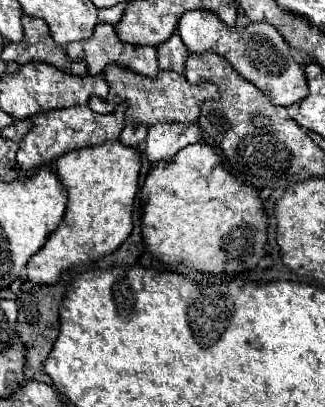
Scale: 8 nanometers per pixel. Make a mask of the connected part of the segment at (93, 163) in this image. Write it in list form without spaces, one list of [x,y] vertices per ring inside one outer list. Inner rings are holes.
[[[109,140],[95,148],[69,152],[55,162],[59,182],[67,190],[67,210],[47,244],[27,262],[27,276],[37,286],[53,286],[67,268],[91,264],[113,254],[133,230],[133,202],[139,184],[141,156],[135,148]]]

